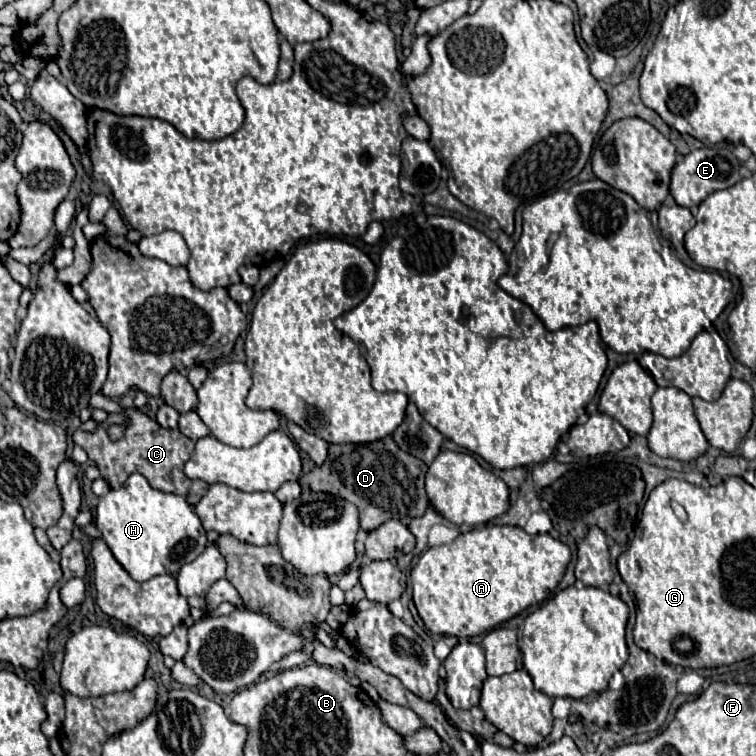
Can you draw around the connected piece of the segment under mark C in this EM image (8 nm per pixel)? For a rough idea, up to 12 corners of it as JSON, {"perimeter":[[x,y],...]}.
{"perimeter":[[127,408],[123,438],[109,426],[77,430],[111,488],[139,472],[153,488],[195,506],[209,488],[183,472],[195,444],[179,430]]}

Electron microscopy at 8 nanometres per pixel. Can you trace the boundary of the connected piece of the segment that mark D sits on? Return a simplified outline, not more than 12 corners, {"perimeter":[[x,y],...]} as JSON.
{"perimeter":[[391,436],[331,444],[299,484],[375,530],[429,508],[427,464]]}

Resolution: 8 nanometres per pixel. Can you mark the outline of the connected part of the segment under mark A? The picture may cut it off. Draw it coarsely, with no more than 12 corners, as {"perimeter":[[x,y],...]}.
{"perimeter":[[477,526],[411,570],[425,628],[485,634],[547,600],[569,546]]}

